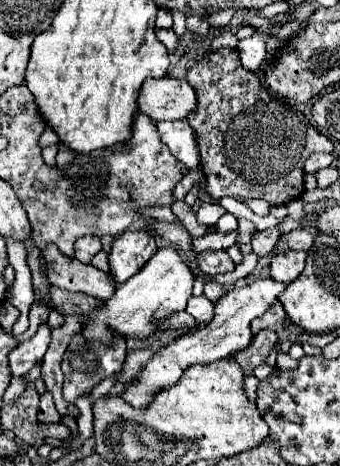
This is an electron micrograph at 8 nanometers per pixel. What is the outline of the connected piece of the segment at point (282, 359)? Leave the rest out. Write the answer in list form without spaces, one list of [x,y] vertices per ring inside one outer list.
[[[281,341],[275,345],[275,351],[277,351],[277,367],[281,367],[281,369],[295,369],[297,361],[293,361],[287,353],[281,351]]]

